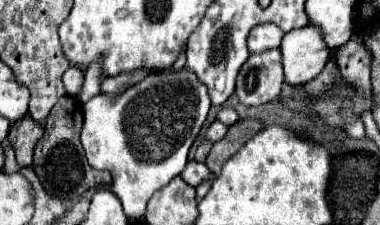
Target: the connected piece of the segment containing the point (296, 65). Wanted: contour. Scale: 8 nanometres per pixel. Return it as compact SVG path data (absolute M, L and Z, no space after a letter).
M309 24L283 36L281 56L285 82L301 86L315 80L323 72L327 60L331 58L331 48L323 38L323 30Z

